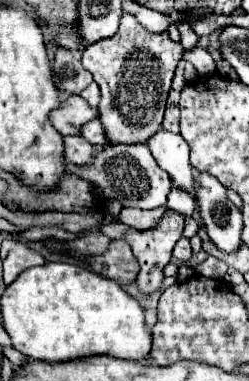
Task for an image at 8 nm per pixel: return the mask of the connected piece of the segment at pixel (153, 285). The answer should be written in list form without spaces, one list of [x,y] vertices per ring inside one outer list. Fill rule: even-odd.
[[[170,211],[160,223],[156,229],[148,229],[148,231],[136,231],[132,227],[126,227],[122,223],[112,223],[112,225],[104,225],[100,227],[100,233],[106,233],[106,237],[110,239],[126,239],[140,263],[140,273],[138,273],[138,279],[136,279],[136,285],[138,289],[144,293],[144,295],[150,295],[154,291],[160,291],[162,287],[162,281],[164,281],[164,267],[170,263],[172,259],[172,249],[176,245],[176,241],[182,237],[182,227],[184,227],[184,217],[176,211]]]

